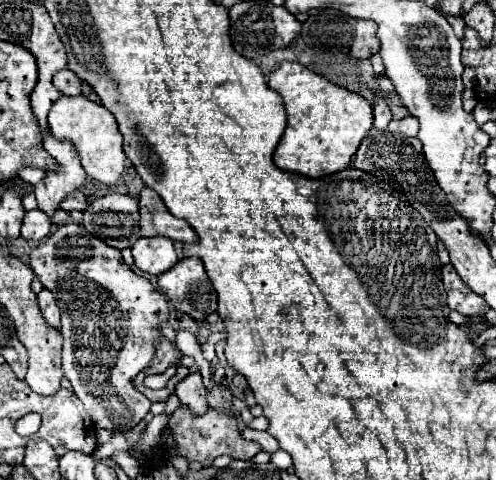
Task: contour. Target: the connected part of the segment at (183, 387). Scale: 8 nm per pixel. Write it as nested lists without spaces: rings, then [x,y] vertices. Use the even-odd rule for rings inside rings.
[[[192,373],[190,377],[182,379],[176,385],[176,397],[180,399],[180,405],[188,407],[194,415],[204,415],[208,411],[208,401],[206,401],[206,389],[202,385],[200,373]]]

